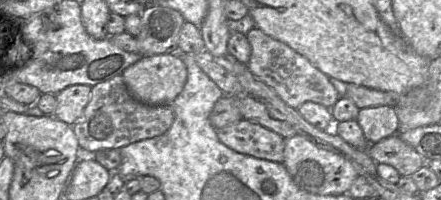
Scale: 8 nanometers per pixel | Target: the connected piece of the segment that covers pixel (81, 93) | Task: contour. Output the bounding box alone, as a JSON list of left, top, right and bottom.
[54,84,92,125]

